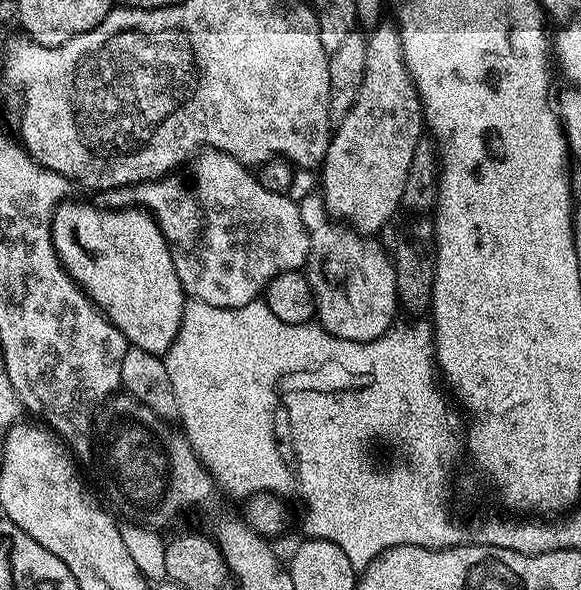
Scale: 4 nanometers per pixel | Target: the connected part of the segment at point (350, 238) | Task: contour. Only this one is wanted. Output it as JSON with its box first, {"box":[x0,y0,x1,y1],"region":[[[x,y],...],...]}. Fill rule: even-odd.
{"box":[300,195,396,336],"region":[[[308,195],[301,198],[300,216],[311,237],[311,252],[304,266],[312,293],[316,297],[317,320],[332,335],[340,336],[344,323],[340,319],[356,319],[348,311],[356,311],[356,303],[364,299],[364,283],[396,283],[395,264],[391,258],[376,245],[364,241],[355,230],[346,228],[333,220],[324,207],[323,198],[319,195]]]}

